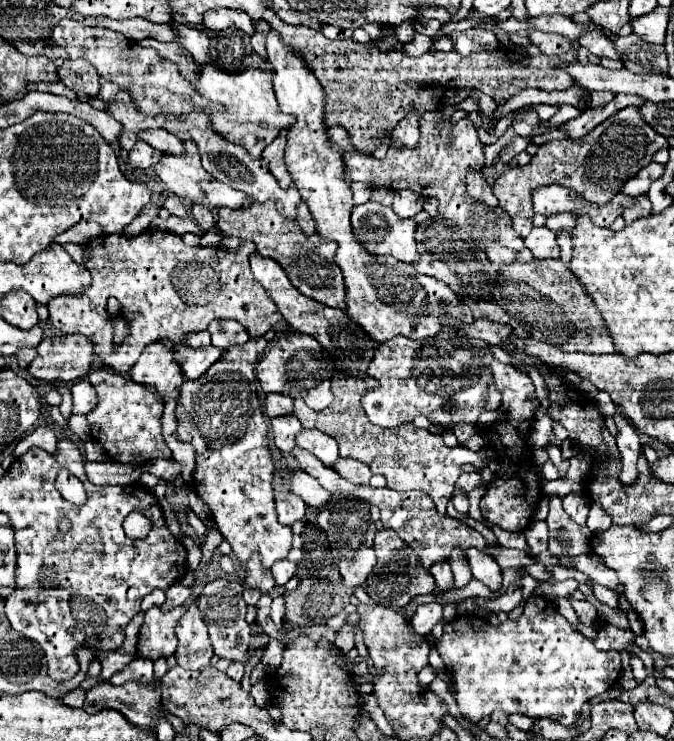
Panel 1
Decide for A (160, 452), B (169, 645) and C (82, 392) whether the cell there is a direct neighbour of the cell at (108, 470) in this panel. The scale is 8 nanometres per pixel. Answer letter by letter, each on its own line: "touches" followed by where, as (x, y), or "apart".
A: touches (125, 463)
B: apart
C: apart

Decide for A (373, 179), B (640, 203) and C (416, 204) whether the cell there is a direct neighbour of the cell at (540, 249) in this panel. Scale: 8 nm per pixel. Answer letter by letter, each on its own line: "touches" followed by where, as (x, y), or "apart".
A: touches (530, 250)
B: apart
C: apart

